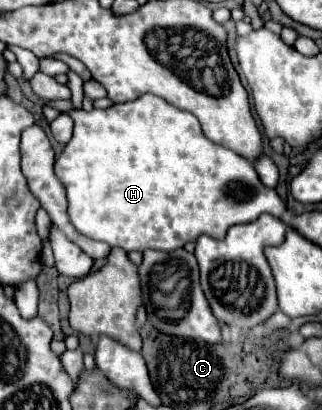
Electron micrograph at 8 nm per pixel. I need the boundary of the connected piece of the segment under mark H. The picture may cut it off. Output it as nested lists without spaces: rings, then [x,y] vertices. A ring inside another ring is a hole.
[[[143,95],[135,101],[129,101],[129,103],[121,103],[121,105],[111,105],[107,109],[93,109],[93,111],[84,111],[82,109],[68,111],[69,115],[73,117],[75,121],[75,131],[73,131],[73,137],[71,141],[65,145],[63,153],[59,155],[59,159],[55,161],[55,175],[57,179],[61,181],[61,185],[65,187],[67,191],[67,213],[69,213],[69,221],[73,223],[73,227],[77,231],[81,231],[83,235],[91,237],[91,239],[97,239],[97,241],[105,241],[109,243],[111,247],[121,247],[125,249],[127,253],[129,251],[145,251],[145,249],[157,249],[157,251],[175,251],[175,249],[181,249],[187,241],[195,241],[199,235],[211,235],[215,239],[221,239],[225,237],[227,229],[231,225],[237,225],[237,223],[251,223],[255,221],[259,215],[263,213],[271,213],[275,217],[283,217],[285,213],[285,203],[281,201],[281,197],[277,195],[275,189],[269,189],[265,187],[259,177],[257,177],[257,171],[253,167],[253,163],[249,163],[245,157],[233,153],[231,149],[227,147],[221,147],[221,145],[215,145],[211,143],[203,131],[201,131],[201,125],[199,121],[195,119],[193,113],[189,111],[181,111],[173,105],[169,105],[165,99],[159,99],[157,95]]]

